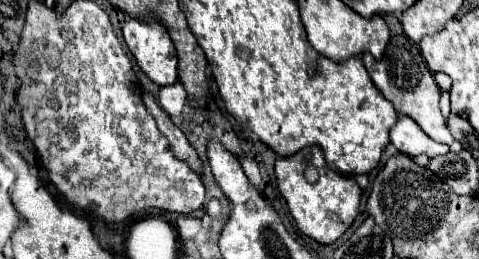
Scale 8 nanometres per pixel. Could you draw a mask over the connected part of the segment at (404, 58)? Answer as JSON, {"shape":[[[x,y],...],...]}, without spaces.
{"shape":[[[386,16],[386,20],[390,24],[392,38],[390,38],[390,44],[388,44],[388,48],[384,52],[384,58],[378,60],[374,64],[374,68],[372,68],[372,72],[370,72],[372,82],[394,104],[394,108],[396,108],[398,114],[410,116],[432,140],[446,144],[452,152],[460,152],[462,146],[452,138],[452,134],[448,132],[446,120],[440,114],[440,88],[436,86],[434,74],[426,66],[426,60],[422,58],[420,46],[414,44],[414,42],[410,42],[404,36],[402,26],[400,26],[400,22],[396,18],[388,18]]]}

